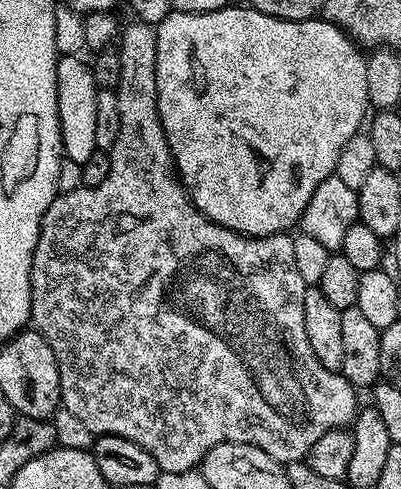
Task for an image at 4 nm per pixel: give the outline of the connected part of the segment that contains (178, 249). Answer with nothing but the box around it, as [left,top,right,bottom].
[30,22,358,472]

